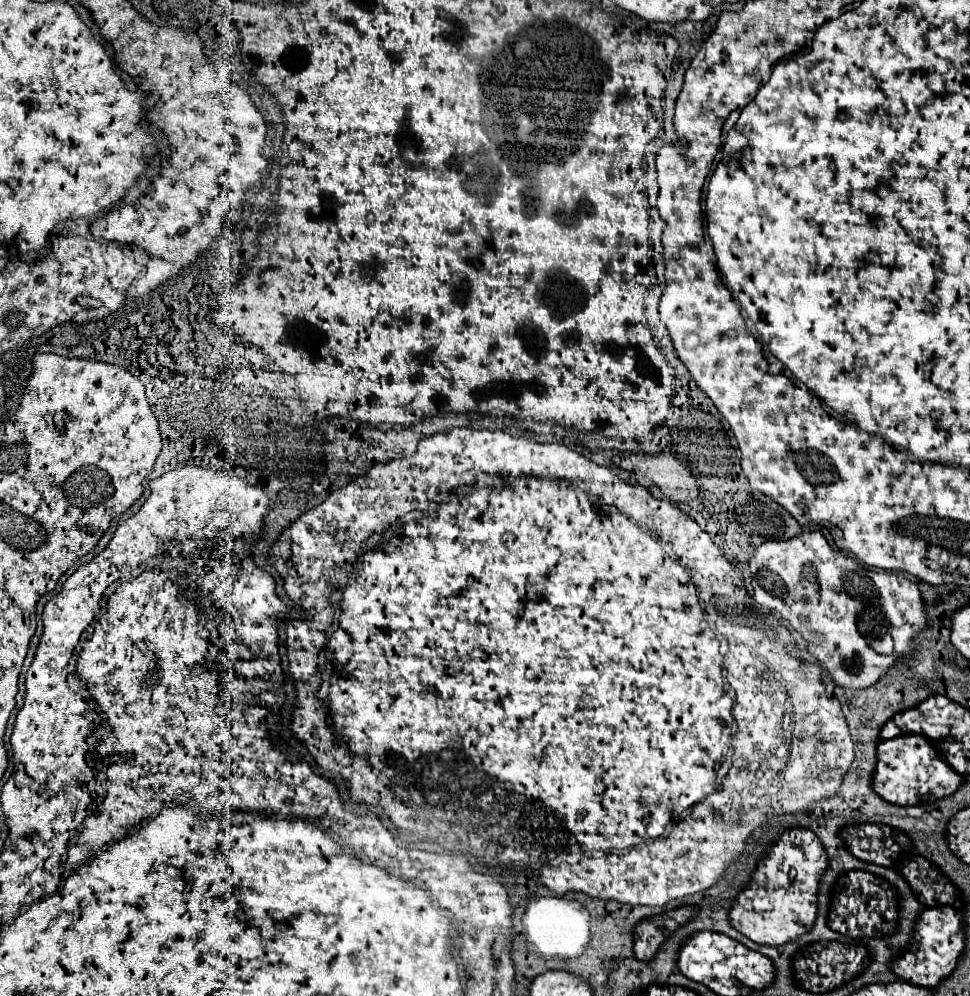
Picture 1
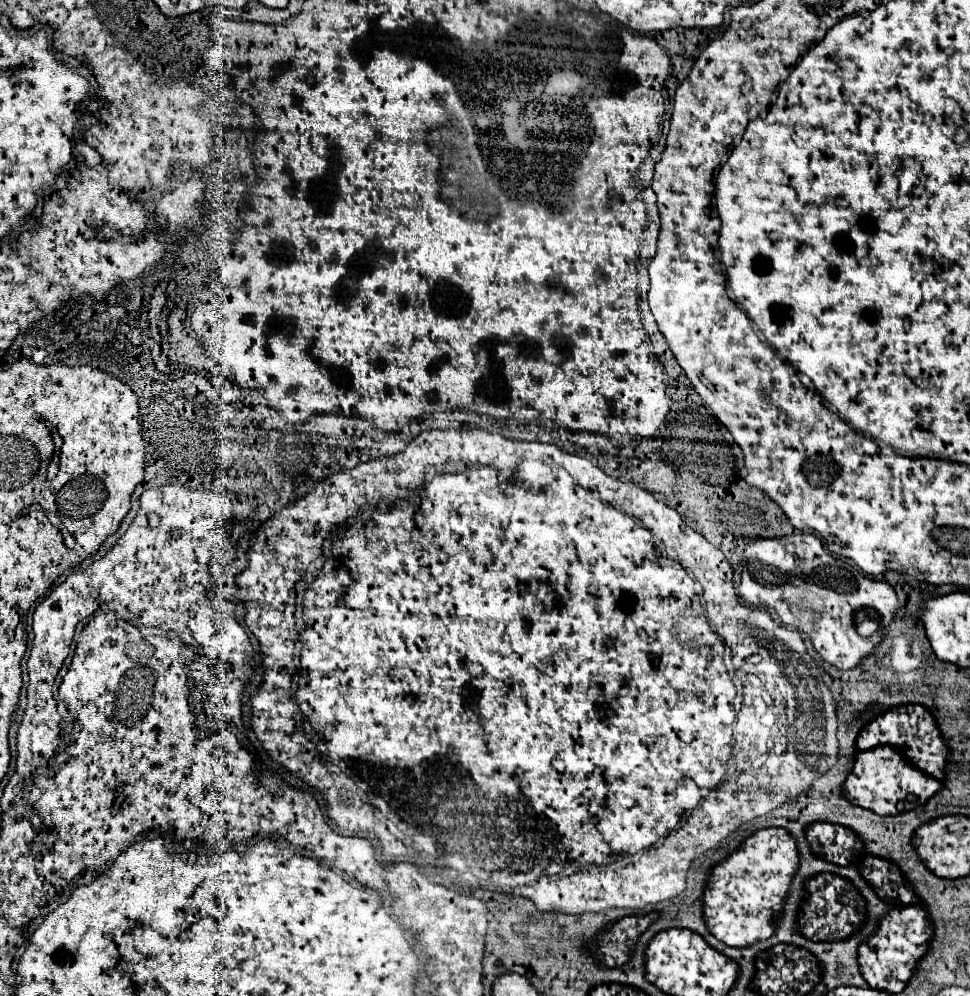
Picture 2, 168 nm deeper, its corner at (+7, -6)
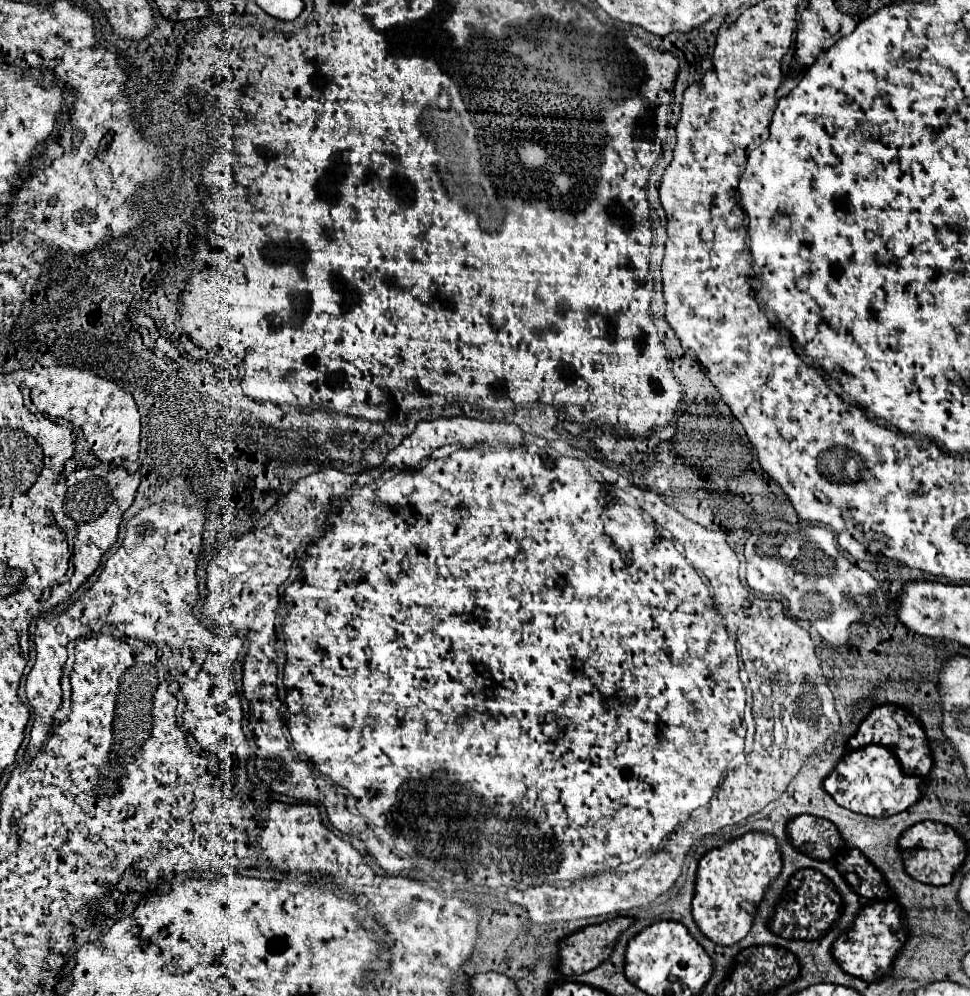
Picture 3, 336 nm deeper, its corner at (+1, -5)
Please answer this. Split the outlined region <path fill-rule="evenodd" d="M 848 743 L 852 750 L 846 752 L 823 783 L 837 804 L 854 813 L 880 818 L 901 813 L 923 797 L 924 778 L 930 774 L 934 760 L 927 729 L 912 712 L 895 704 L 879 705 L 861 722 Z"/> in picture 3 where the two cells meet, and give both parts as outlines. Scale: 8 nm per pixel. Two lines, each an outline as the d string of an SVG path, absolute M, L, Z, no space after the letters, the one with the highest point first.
M884 704L875 707L867 718L861 722L857 732L849 740L852 750L862 749L866 745L882 745L887 747L895 758L899 760L902 771L908 775L916 775L925 778L930 774L934 765L933 754L929 745L927 729L918 717L895 704Z
M866 745L847 751L823 783L836 803L854 813L870 817L889 817L915 805L923 797L924 778L902 771L899 760L882 745Z

